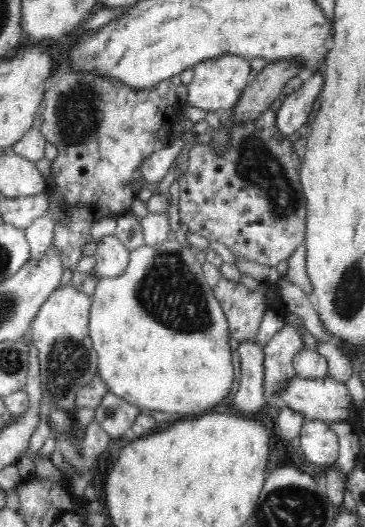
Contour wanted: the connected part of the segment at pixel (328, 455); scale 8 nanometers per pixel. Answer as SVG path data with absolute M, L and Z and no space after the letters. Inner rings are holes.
M306 419L299 437L303 454L311 465L335 464L339 453L339 440L330 424L326 421Z

